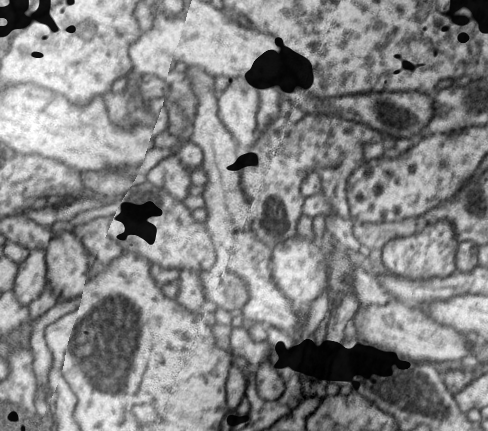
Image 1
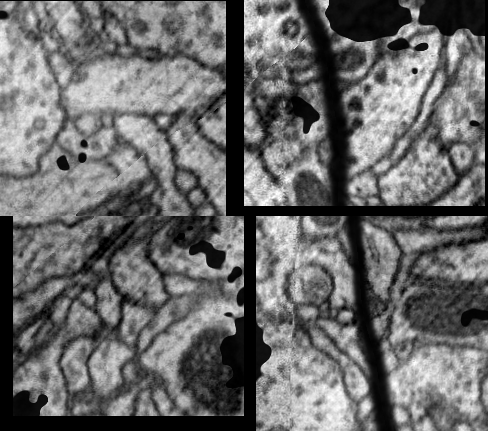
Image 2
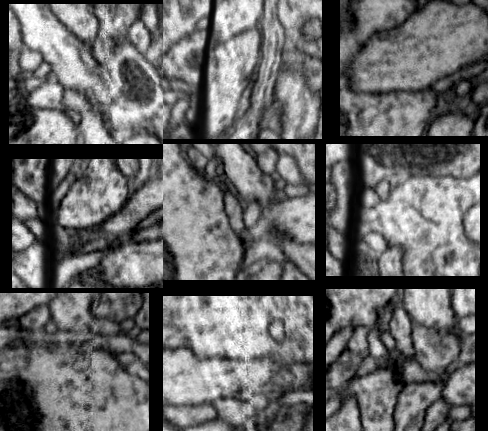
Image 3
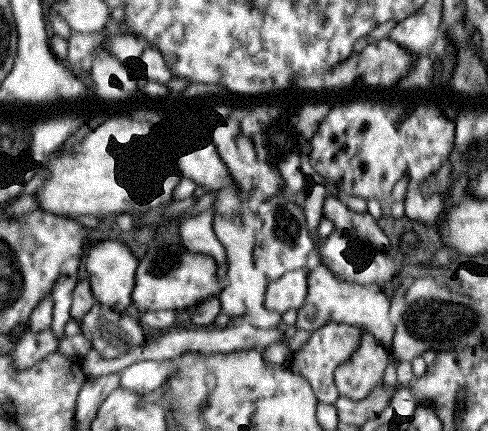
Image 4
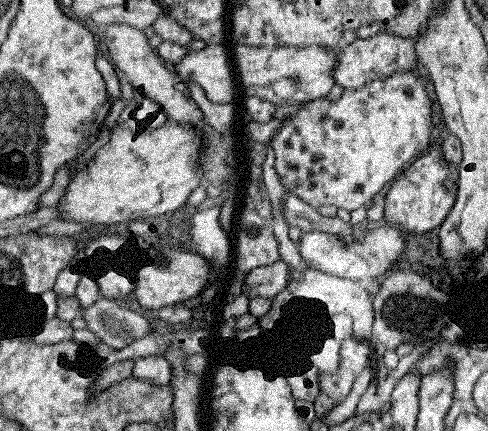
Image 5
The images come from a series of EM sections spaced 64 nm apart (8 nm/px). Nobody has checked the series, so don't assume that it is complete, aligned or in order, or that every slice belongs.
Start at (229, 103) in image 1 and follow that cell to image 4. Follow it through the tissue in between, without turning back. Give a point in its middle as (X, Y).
(241, 155)

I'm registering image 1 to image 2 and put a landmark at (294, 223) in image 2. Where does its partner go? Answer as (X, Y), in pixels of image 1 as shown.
(240, 224)

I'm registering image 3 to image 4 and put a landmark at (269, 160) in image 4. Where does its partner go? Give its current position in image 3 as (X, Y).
(114, 27)

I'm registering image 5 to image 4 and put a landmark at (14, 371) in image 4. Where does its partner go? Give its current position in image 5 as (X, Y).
(12, 360)

